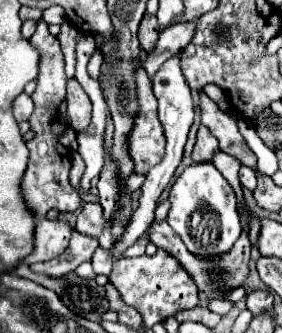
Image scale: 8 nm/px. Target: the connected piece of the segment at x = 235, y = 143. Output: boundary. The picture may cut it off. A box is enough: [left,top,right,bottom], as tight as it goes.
[200,91,256,167]

